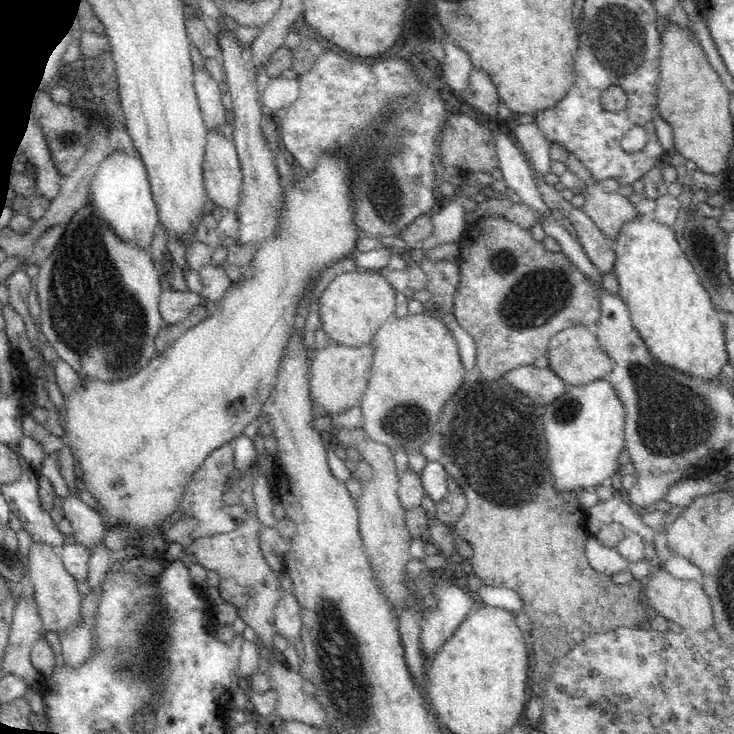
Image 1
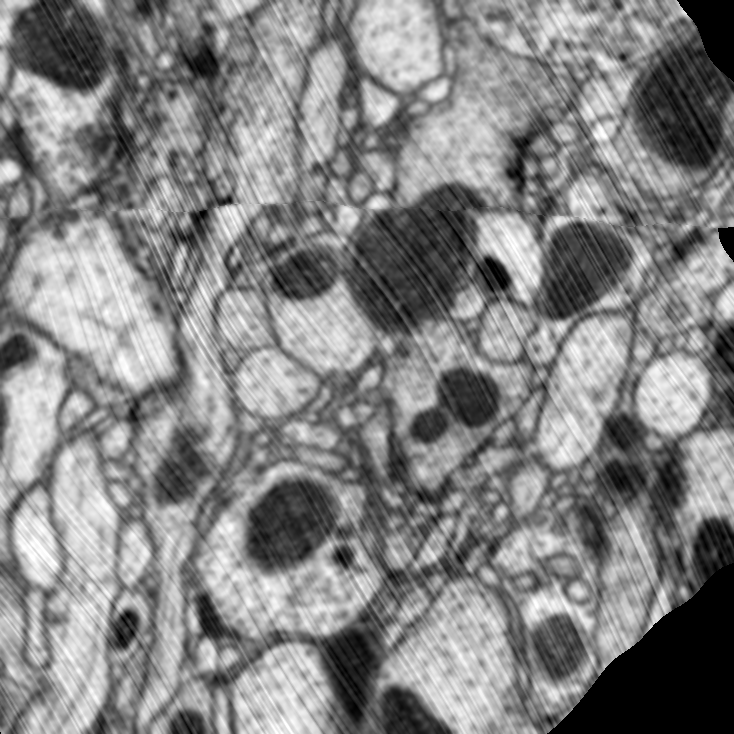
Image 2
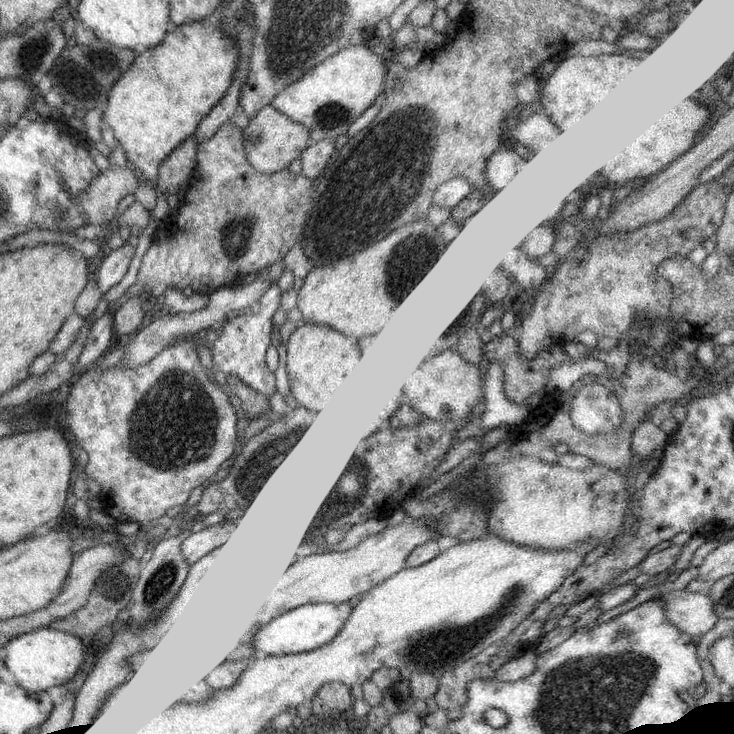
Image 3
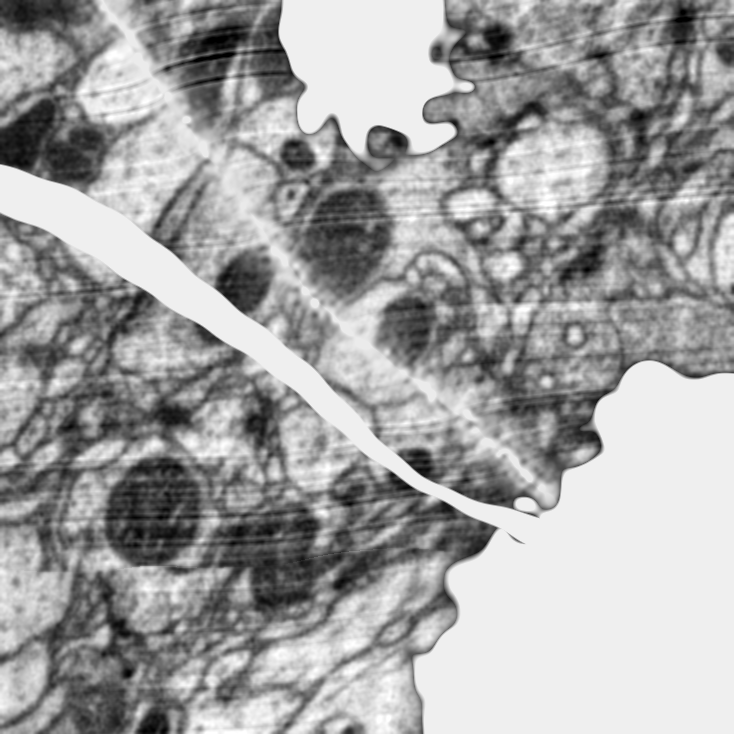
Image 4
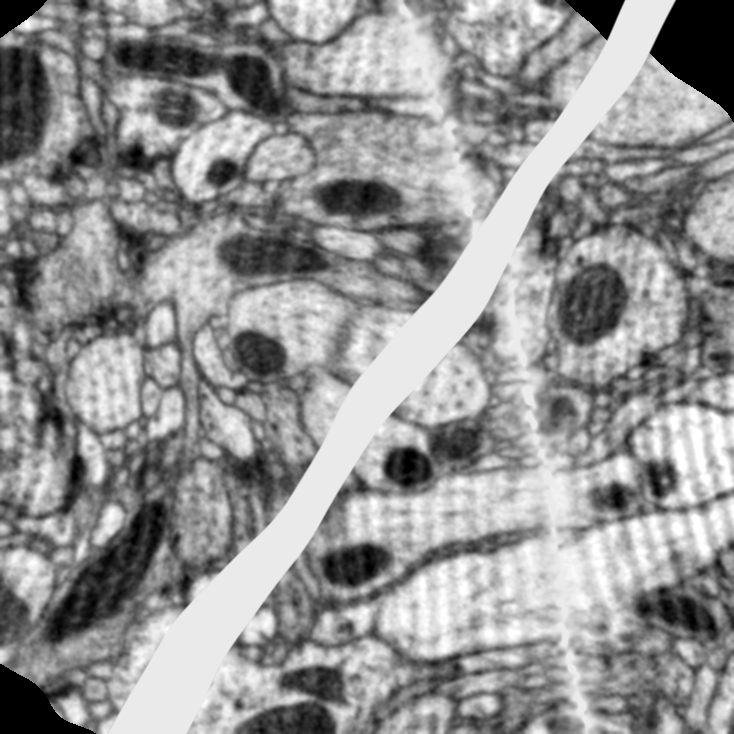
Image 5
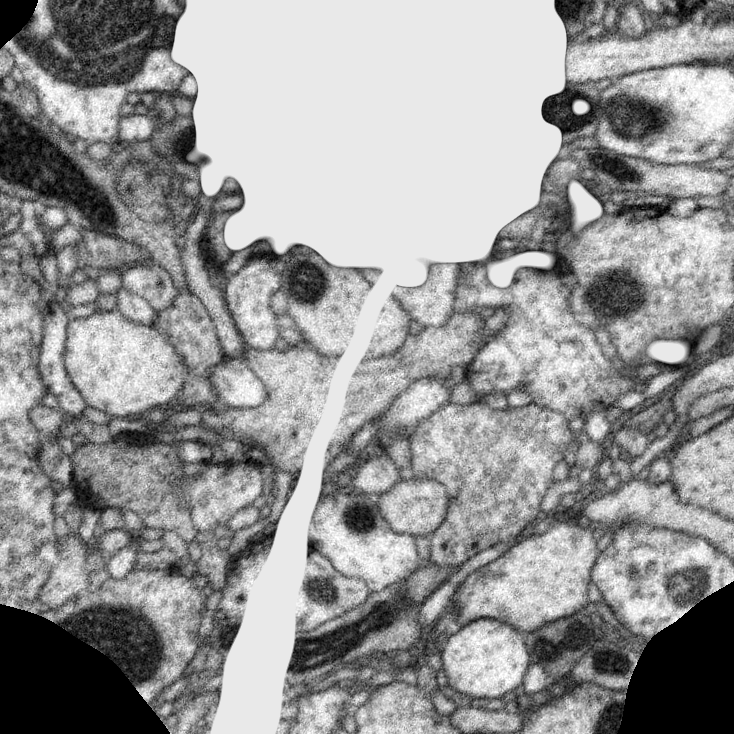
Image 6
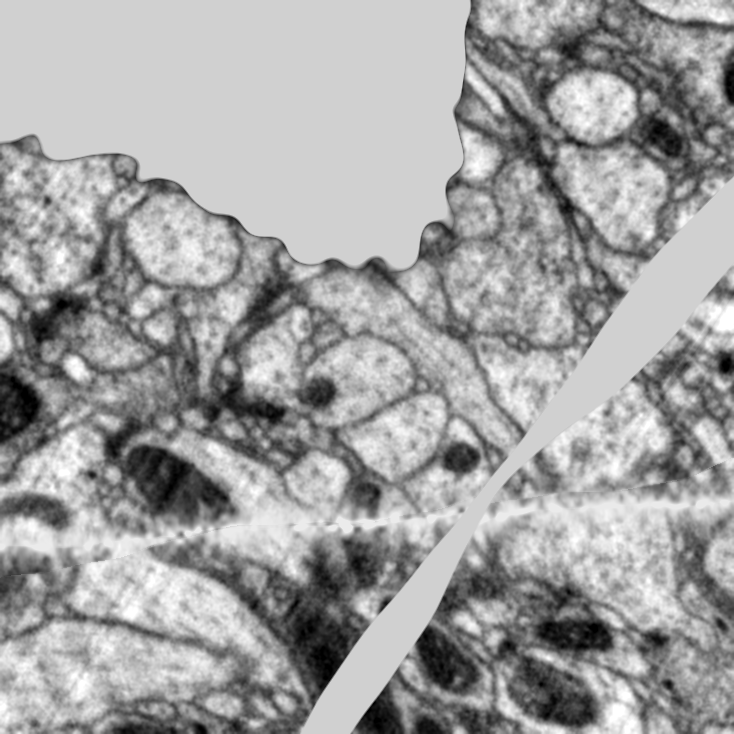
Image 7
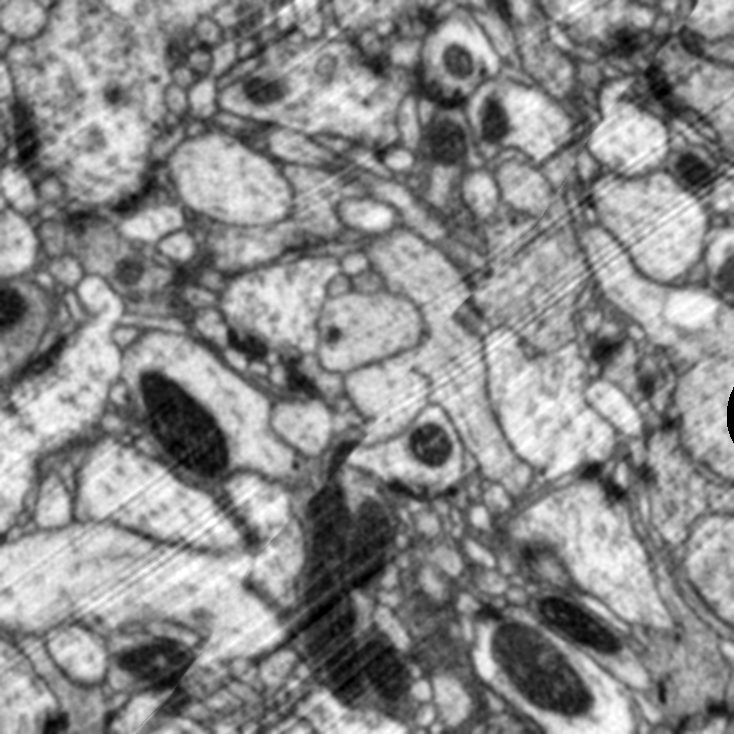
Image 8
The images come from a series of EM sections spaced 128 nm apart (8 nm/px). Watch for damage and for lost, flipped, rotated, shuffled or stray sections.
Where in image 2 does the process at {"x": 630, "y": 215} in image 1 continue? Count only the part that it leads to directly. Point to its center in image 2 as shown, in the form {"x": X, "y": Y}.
{"x": 528, "y": 484}

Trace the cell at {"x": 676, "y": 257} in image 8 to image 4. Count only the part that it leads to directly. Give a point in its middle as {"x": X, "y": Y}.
{"x": 141, "y": 171}

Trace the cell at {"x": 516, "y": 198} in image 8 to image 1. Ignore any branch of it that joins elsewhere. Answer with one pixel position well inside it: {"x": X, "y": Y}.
{"x": 575, "y": 356}

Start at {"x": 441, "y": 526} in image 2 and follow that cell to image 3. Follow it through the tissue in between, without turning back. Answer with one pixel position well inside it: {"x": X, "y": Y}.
{"x": 98, "y": 339}

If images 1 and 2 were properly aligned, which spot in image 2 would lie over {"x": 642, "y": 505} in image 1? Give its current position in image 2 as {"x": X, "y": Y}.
{"x": 569, "y": 182}

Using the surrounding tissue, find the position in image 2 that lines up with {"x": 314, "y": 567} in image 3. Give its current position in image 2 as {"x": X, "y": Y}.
{"x": 108, "y": 514}

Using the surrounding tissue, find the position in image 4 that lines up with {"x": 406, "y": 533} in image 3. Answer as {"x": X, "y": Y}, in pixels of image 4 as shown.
{"x": 382, "y": 606}

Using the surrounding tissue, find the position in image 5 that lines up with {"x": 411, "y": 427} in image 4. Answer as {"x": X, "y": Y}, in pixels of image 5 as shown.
{"x": 386, "y": 437}

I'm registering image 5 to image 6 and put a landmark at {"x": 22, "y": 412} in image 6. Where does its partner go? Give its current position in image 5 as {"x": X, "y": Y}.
{"x": 18, "y": 370}

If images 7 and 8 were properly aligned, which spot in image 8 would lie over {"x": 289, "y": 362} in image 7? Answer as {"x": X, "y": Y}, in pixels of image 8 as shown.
{"x": 304, "y": 299}

